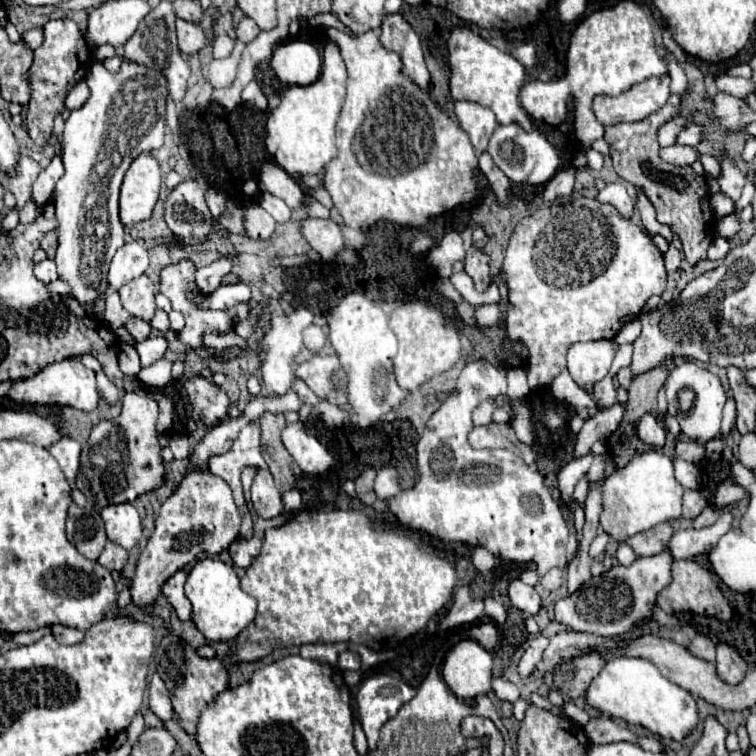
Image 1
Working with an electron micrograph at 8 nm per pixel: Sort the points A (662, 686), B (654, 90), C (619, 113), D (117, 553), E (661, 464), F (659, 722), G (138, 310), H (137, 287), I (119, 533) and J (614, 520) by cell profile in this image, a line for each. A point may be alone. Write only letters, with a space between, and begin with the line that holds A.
A F
B C
D
E J
G H
I

